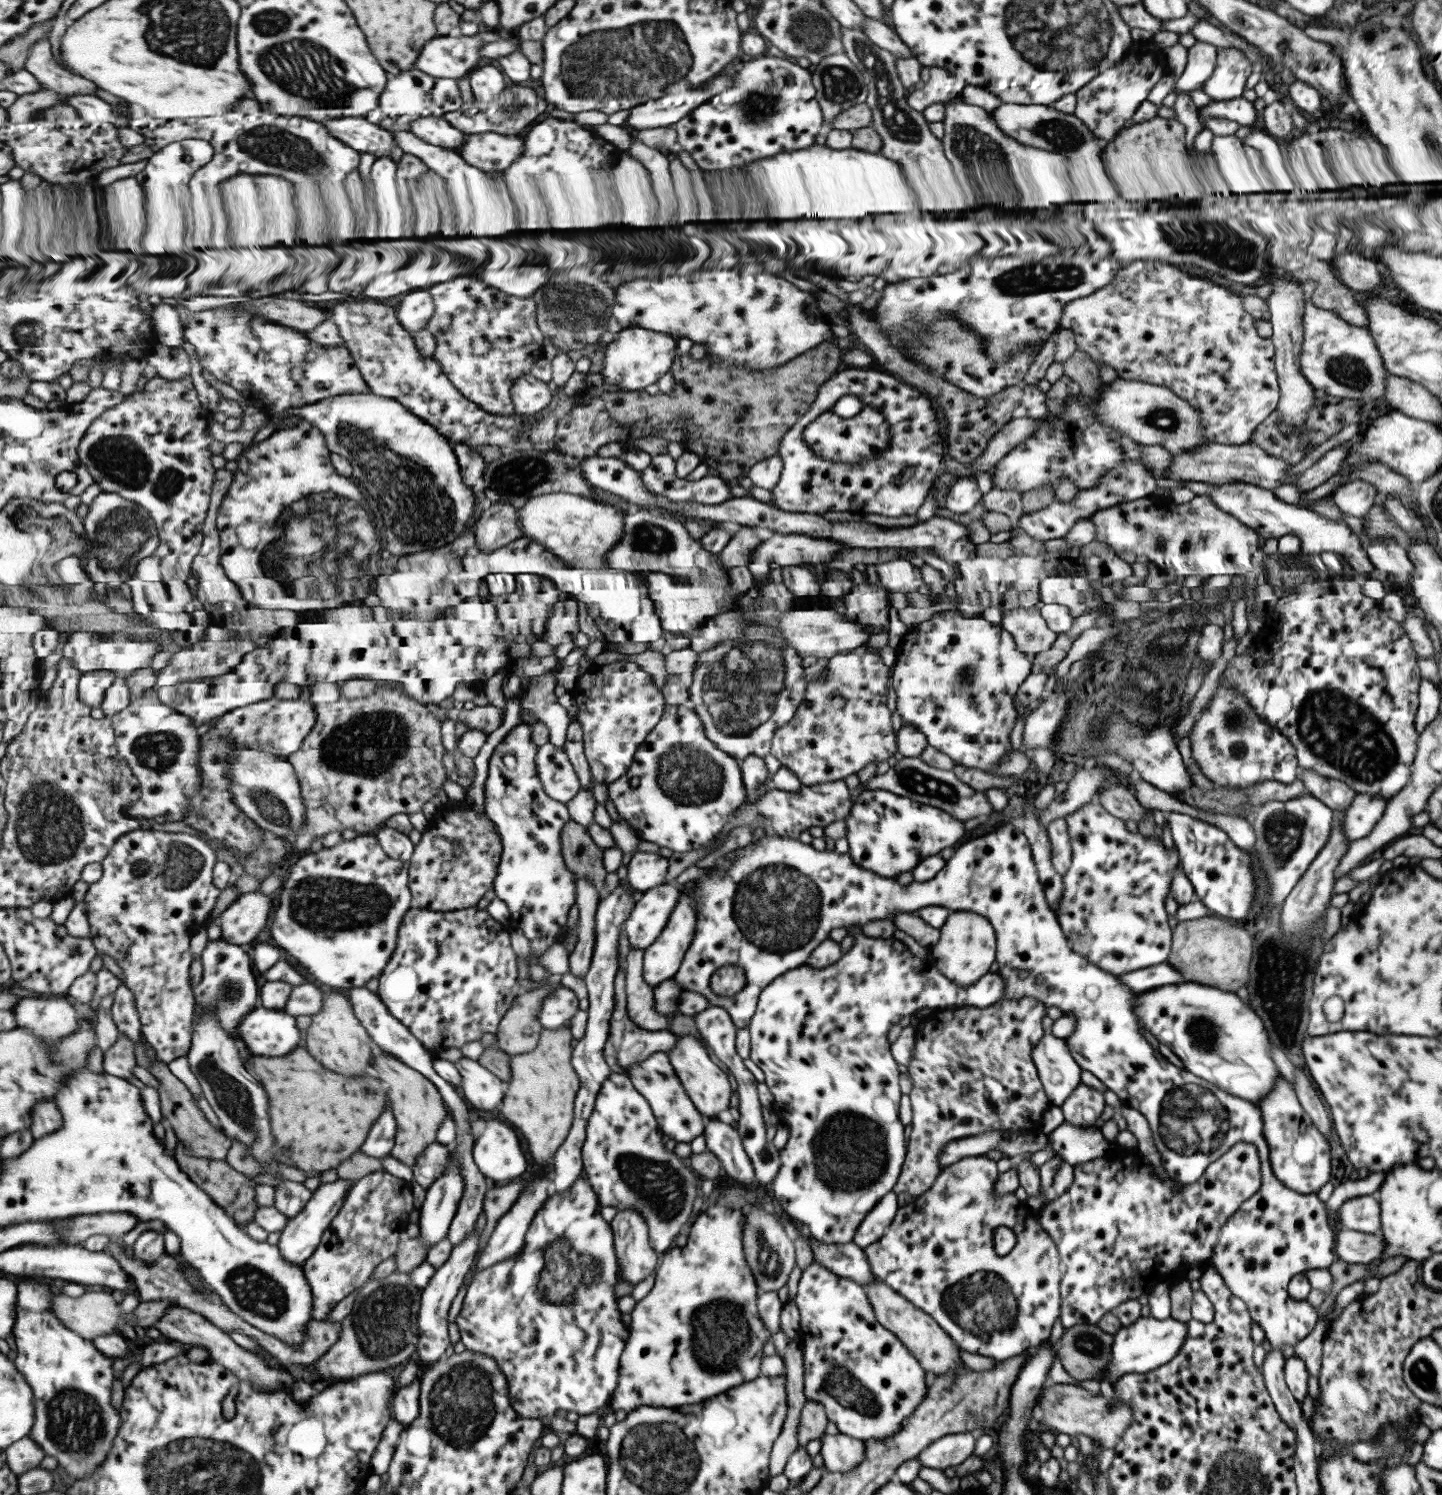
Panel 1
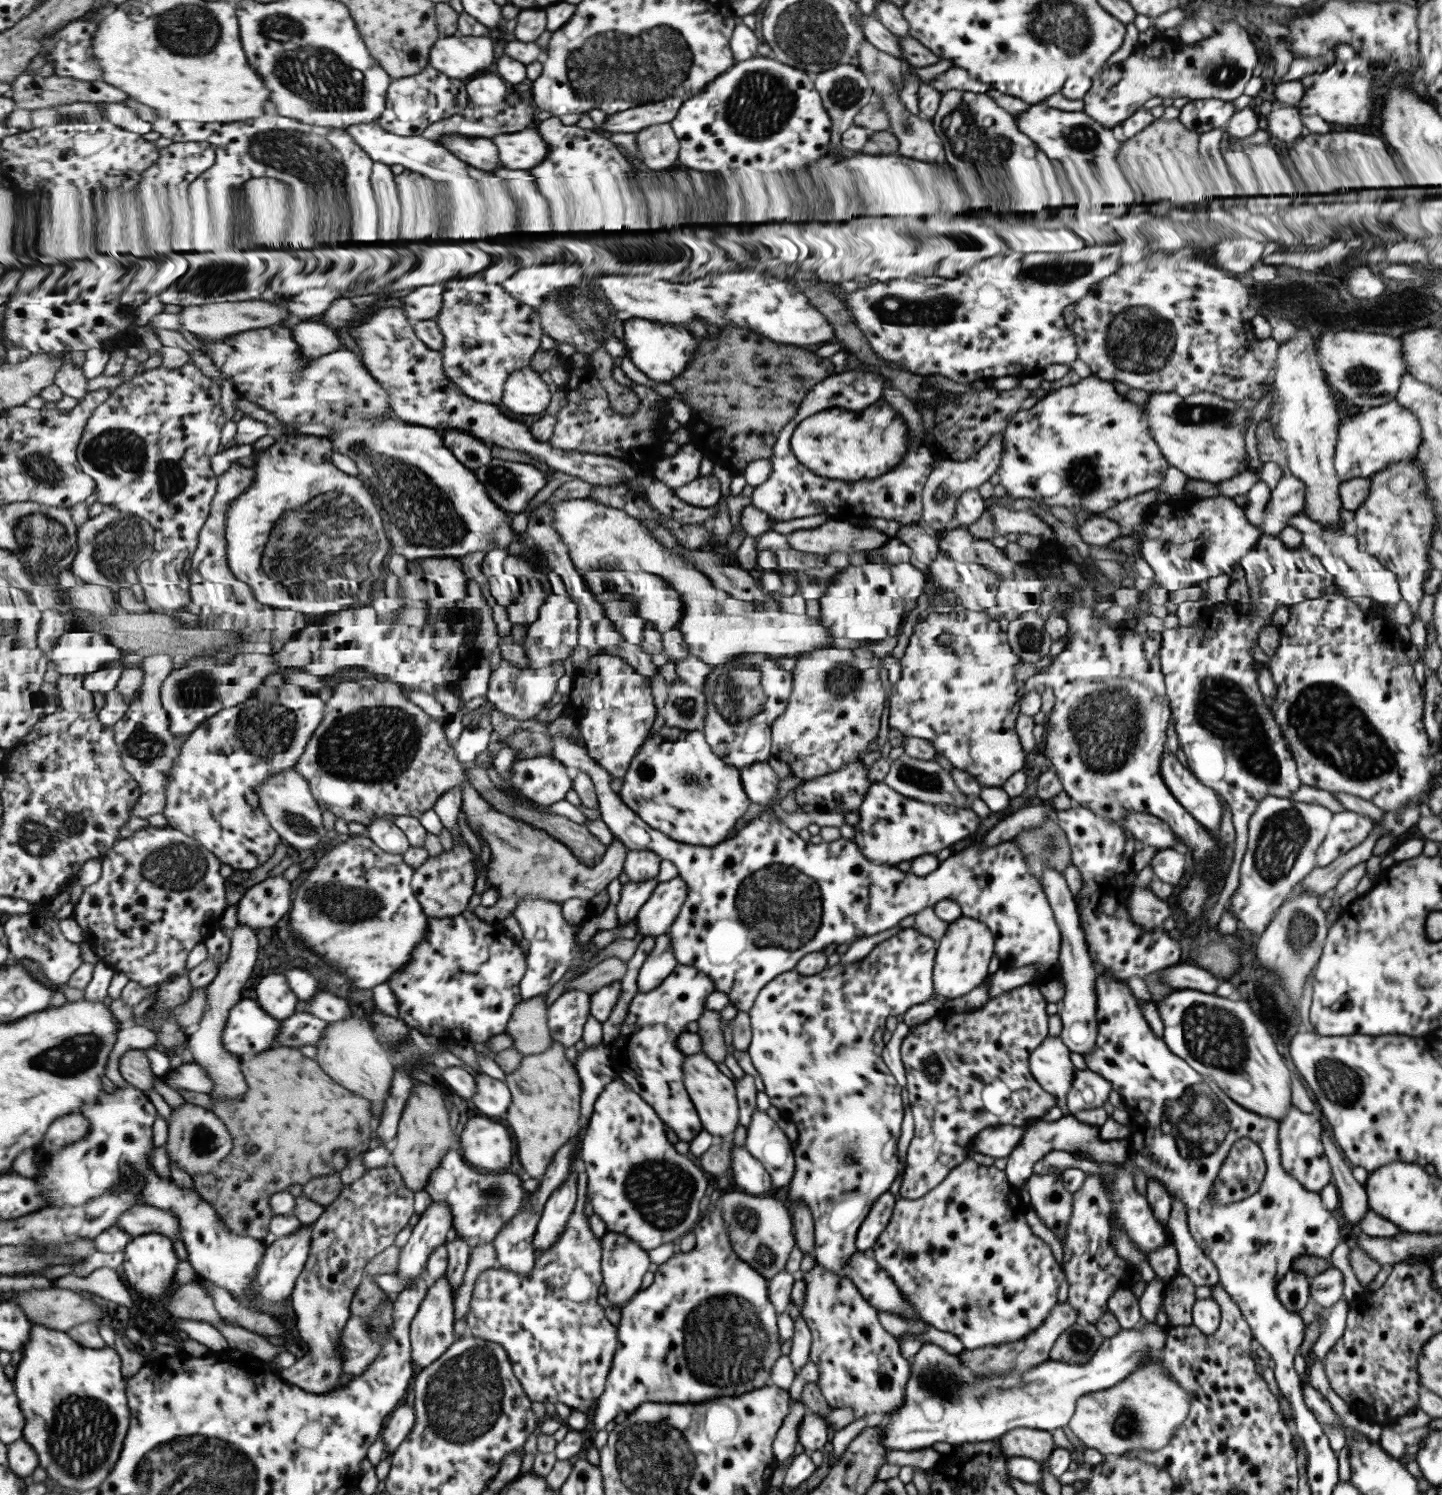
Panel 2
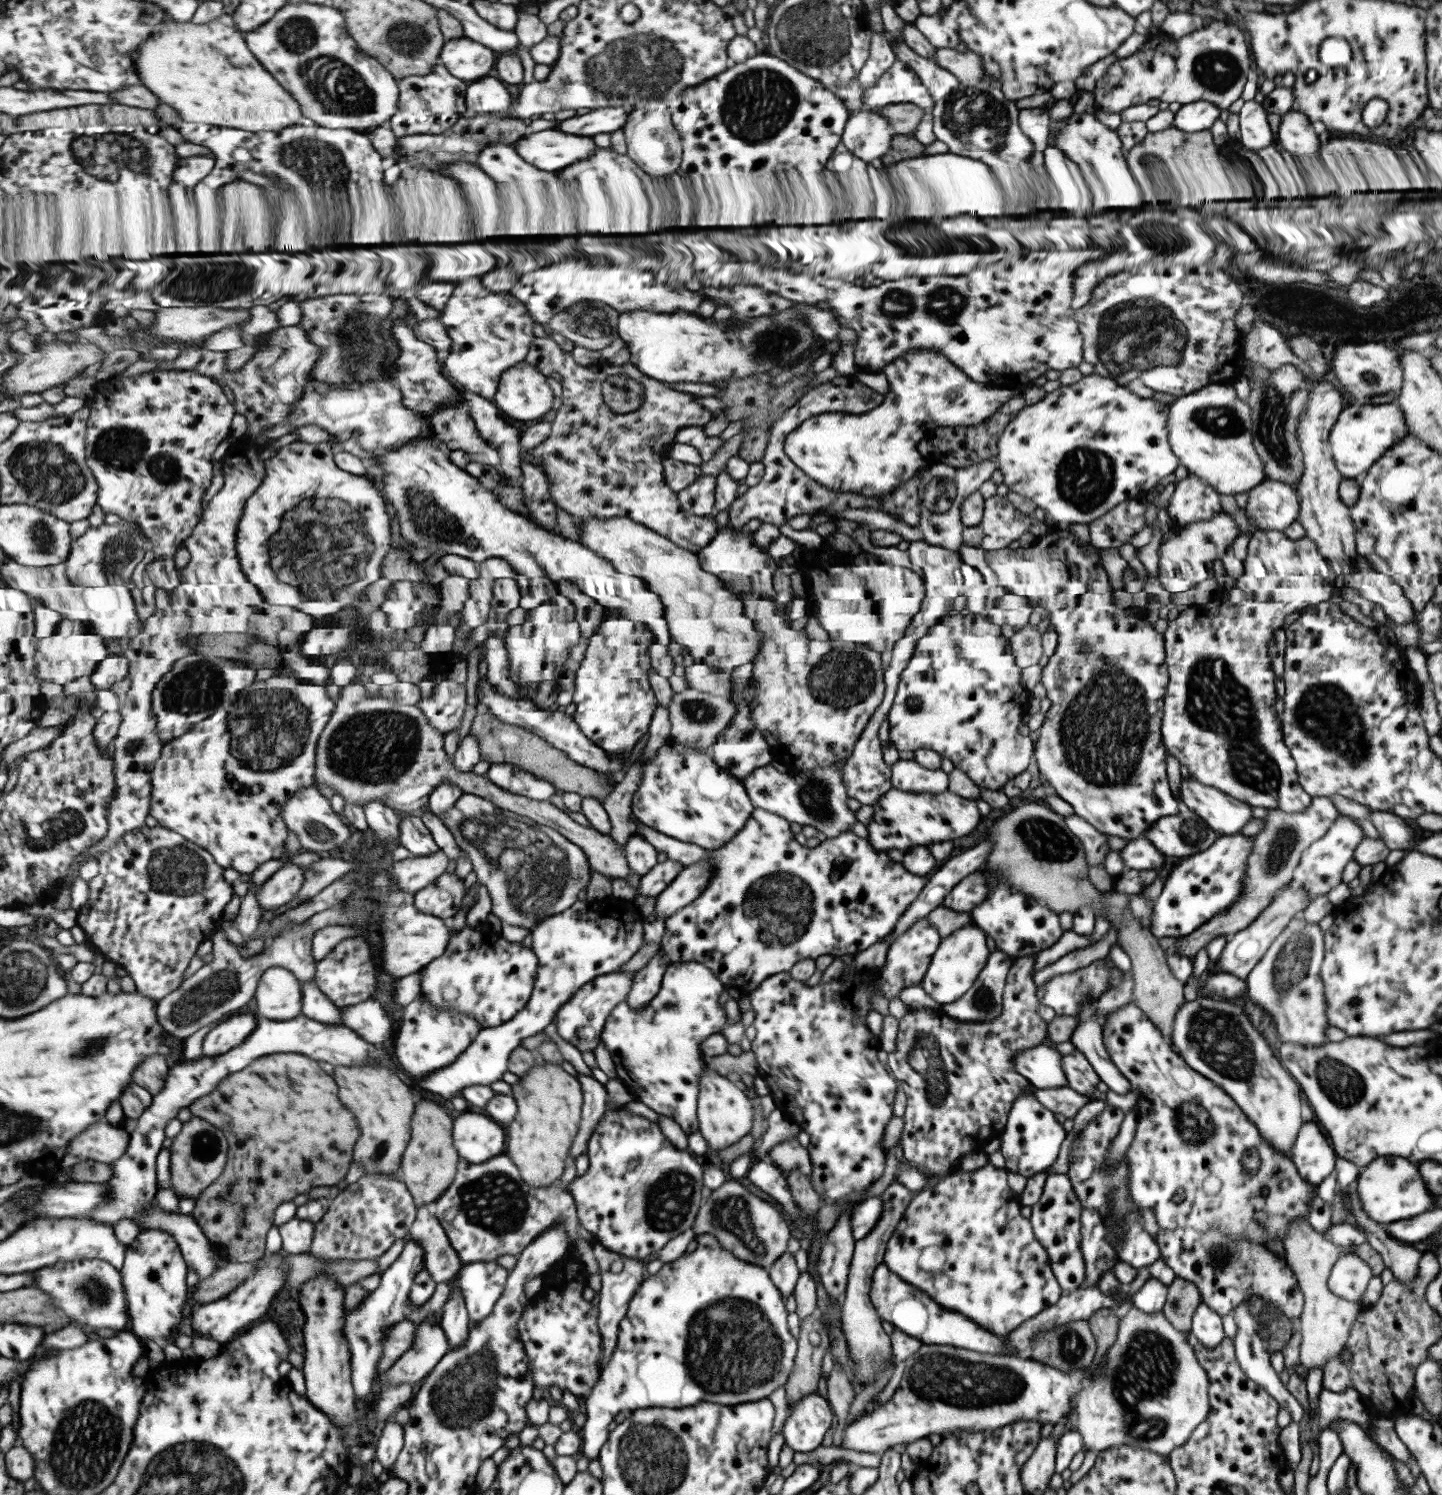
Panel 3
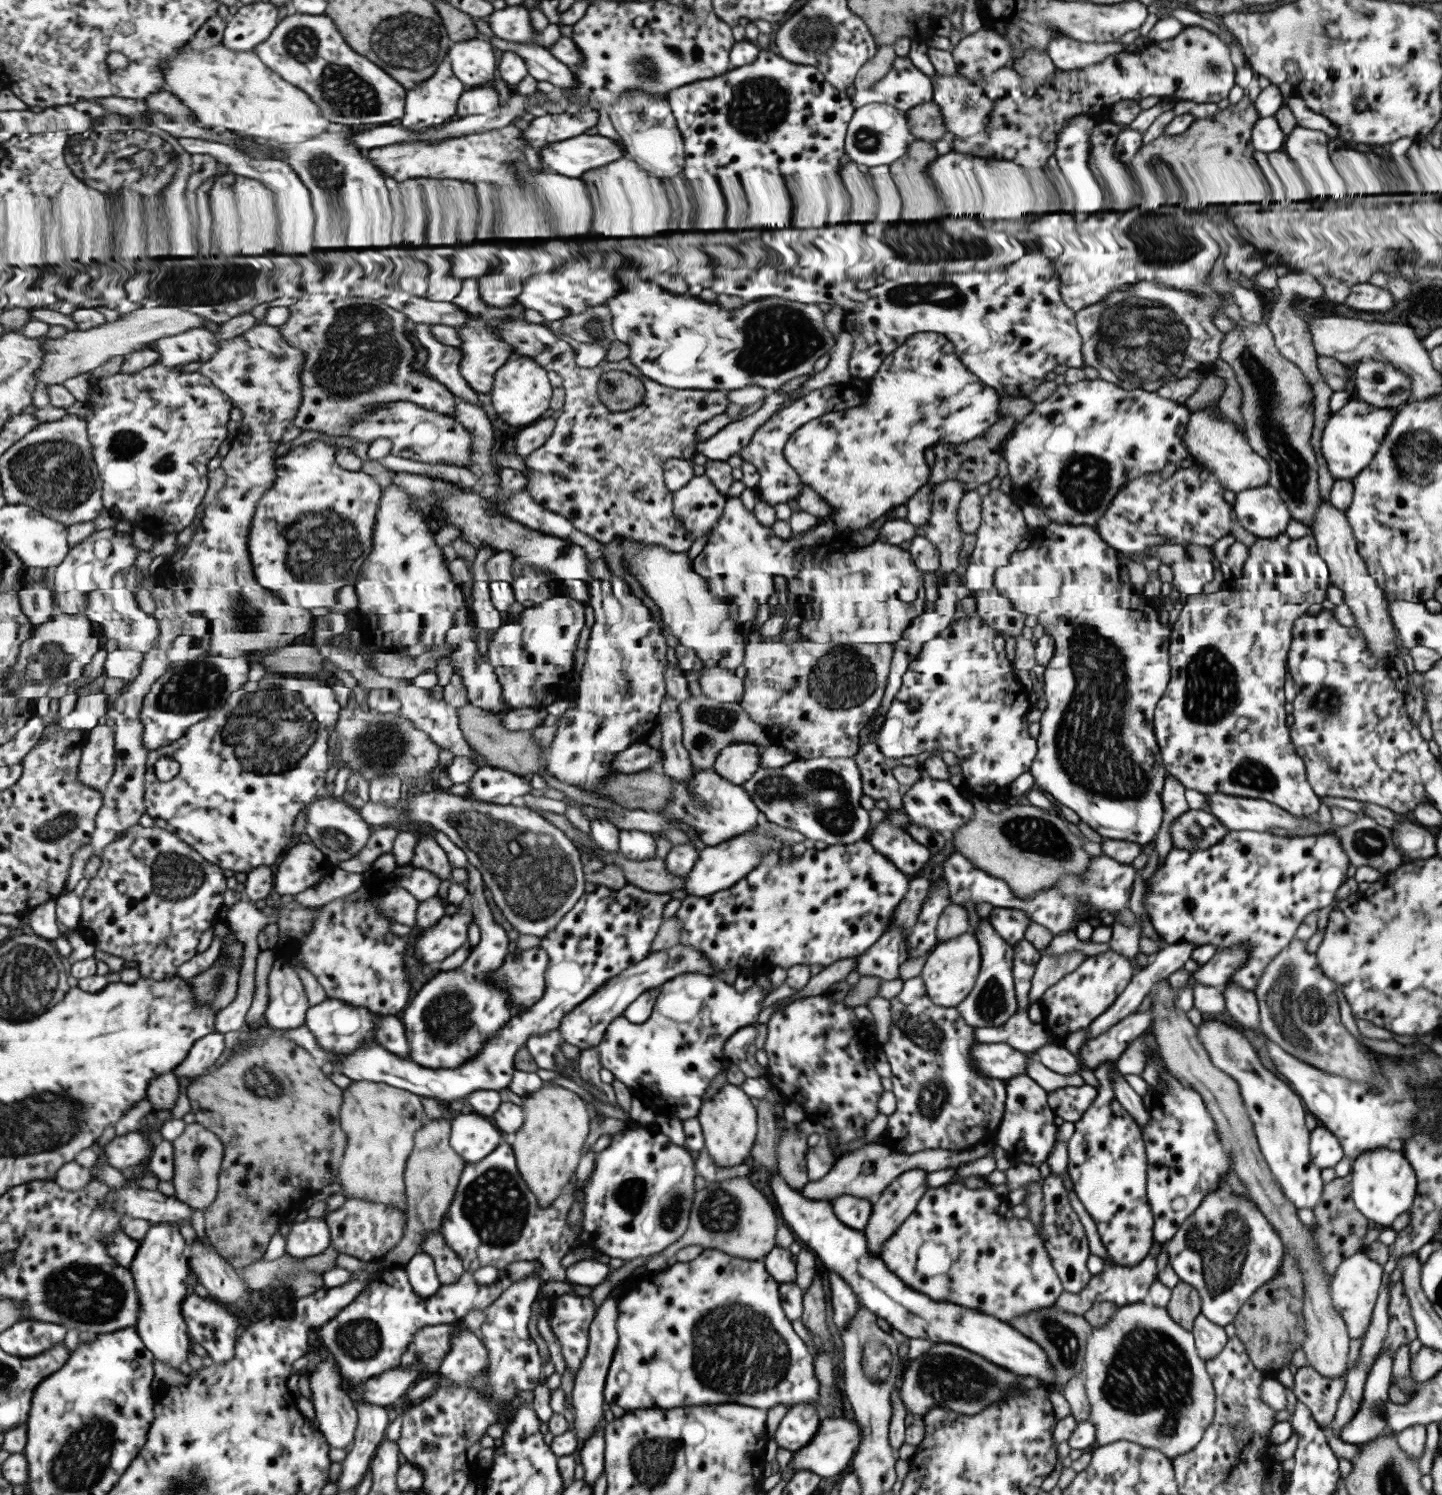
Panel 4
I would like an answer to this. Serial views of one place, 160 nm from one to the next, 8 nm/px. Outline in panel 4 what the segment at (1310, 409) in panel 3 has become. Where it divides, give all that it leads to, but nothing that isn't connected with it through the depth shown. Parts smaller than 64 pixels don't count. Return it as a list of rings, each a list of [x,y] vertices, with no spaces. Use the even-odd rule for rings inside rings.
[[[1321,499],[1312,516],[1309,534],[1316,542],[1315,550],[1326,564],[1328,577],[1343,595],[1343,602],[1350,608],[1357,627],[1366,640],[1371,656],[1388,662],[1393,657],[1394,626],[1388,613],[1388,602],[1376,580],[1367,574],[1365,563],[1356,551],[1356,542],[1344,511],[1337,510],[1328,500]]]

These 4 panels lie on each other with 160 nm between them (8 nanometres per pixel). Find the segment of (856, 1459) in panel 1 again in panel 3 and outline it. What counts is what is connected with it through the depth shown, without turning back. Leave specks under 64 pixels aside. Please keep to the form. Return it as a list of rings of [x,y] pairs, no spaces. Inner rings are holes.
[[[811,1393],[795,1403],[782,1427],[784,1444],[794,1452],[809,1452],[817,1448],[825,1436],[828,1427],[834,1425],[834,1415],[822,1393]]]

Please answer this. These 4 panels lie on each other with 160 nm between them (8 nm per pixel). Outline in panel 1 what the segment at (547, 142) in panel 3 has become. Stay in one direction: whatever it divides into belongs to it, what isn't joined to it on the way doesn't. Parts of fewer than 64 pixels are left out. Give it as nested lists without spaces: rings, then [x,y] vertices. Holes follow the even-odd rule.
[[[498,132],[468,134],[466,143],[458,152],[471,166],[476,166],[485,172],[506,171],[525,150],[525,137],[519,135],[505,136]]]

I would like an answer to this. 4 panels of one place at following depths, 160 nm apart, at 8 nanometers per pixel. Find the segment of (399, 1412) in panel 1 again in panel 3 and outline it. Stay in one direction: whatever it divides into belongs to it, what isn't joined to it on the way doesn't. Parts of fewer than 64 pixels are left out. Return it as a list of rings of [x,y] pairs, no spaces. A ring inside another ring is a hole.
[[[390,1420],[381,1426],[374,1443],[378,1452],[376,1460],[383,1468],[391,1470],[405,1446],[405,1441],[405,1428],[401,1424]]]

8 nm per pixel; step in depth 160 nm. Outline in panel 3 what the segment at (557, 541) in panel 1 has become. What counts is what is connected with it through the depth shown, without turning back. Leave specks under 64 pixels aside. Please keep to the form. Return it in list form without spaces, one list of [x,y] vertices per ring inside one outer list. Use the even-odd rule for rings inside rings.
[[[595,517],[581,522],[575,520],[575,523],[582,530],[579,541],[583,546],[610,561],[615,572],[640,578],[646,584],[647,590],[659,597],[670,638],[687,648],[694,664],[705,664],[721,673],[730,674],[736,667],[752,662],[760,647],[760,632],[754,629],[754,620],[744,616],[739,597],[725,590],[720,578],[701,570],[695,554],[675,546],[664,536],[627,517],[611,519]]]

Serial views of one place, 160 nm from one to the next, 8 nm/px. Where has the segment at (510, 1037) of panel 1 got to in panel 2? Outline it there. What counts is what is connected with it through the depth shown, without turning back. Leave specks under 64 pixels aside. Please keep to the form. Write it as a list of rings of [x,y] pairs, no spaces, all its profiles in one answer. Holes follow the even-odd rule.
[[[608,957],[591,967],[584,975],[571,979],[569,984],[563,984],[563,989],[560,990],[559,994],[571,990],[584,990],[590,994],[595,994],[605,984],[609,985],[614,980],[619,981],[625,974],[626,968],[625,961],[617,959],[617,957]],[[547,995],[521,1001],[513,1010],[506,1033],[524,1056],[545,1052],[554,1041],[549,1026]]]

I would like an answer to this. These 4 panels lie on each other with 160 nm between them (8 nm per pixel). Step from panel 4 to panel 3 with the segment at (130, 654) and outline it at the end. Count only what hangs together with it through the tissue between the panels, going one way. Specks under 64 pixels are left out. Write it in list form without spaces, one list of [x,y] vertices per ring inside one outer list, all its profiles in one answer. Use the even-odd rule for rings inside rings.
[[[110,654],[97,666],[90,677],[92,685],[98,690],[109,690],[113,685],[127,678],[131,672],[131,662],[123,655]]]

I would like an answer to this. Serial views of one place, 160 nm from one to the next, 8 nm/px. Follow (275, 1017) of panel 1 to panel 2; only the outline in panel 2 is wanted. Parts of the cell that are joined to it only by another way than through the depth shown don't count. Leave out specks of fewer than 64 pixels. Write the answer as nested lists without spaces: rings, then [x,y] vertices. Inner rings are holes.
[[[243,998],[232,1008],[224,1028],[223,1044],[227,1050],[245,1057],[272,1049],[284,1021],[271,1016],[259,1001]]]

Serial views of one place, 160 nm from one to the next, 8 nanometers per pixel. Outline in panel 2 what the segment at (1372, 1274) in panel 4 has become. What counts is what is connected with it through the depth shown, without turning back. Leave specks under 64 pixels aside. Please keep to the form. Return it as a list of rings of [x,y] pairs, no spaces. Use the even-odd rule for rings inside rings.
[[[1333,1266],[1309,1279],[1310,1298],[1325,1308],[1330,1307],[1335,1301],[1343,1297],[1342,1292],[1342,1272]]]

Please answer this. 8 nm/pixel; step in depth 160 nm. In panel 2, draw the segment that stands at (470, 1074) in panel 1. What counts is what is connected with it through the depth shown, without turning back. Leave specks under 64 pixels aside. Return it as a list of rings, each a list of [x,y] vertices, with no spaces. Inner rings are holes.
[[[481,1070],[476,1071],[474,1077],[477,1081],[477,1092],[471,1100],[476,1108],[484,1116],[495,1120],[499,1116],[505,1117],[513,1102],[512,1092],[506,1081],[491,1078]]]

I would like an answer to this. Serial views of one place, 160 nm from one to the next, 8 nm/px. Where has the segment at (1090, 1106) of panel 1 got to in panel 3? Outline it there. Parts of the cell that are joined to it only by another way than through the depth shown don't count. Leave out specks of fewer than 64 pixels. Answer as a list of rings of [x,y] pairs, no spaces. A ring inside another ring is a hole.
[[[1076,1048],[1069,1054],[1062,1055],[1063,1074],[1067,1079],[1067,1086],[1079,1094],[1096,1094],[1095,1084],[1100,1081],[1091,1072],[1090,1064]]]

